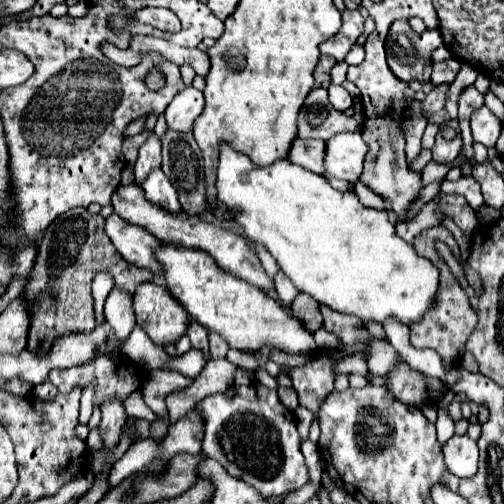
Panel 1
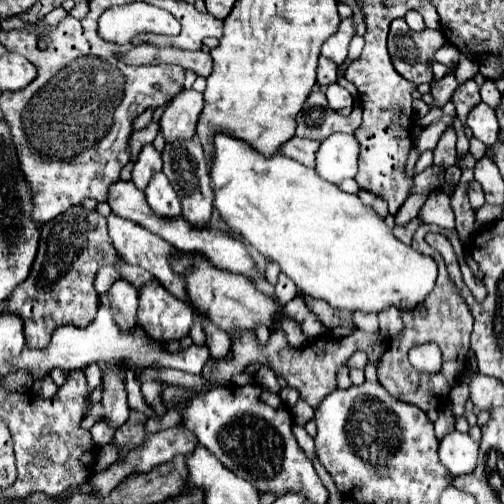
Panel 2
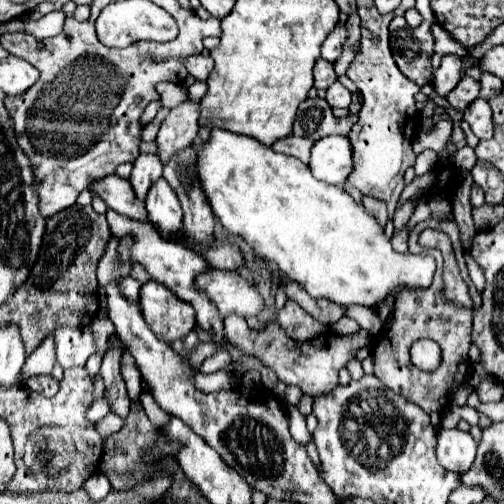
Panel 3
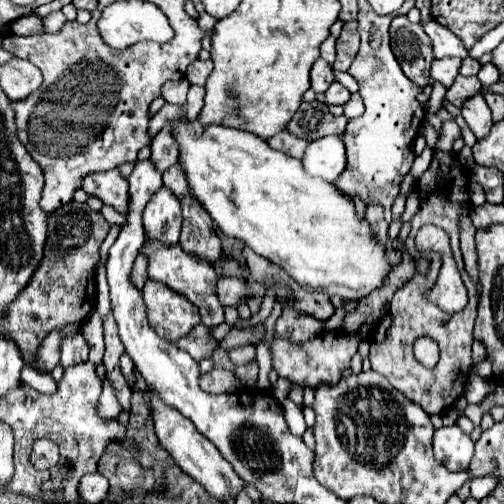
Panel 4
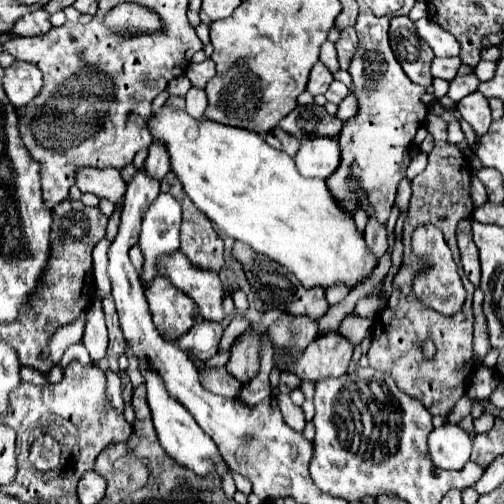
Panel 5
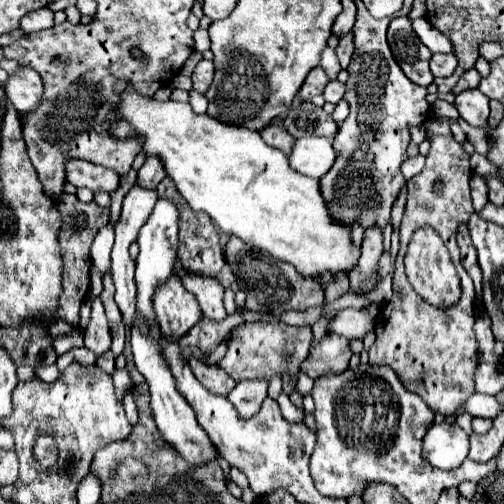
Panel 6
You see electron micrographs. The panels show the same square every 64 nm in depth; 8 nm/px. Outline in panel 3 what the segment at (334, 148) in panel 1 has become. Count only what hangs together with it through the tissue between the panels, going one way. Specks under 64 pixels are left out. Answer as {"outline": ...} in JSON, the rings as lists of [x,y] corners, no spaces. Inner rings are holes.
{"outline":[[[326,136],[312,148],[312,174],[328,184],[344,184],[354,170],[352,144],[348,136]]]}

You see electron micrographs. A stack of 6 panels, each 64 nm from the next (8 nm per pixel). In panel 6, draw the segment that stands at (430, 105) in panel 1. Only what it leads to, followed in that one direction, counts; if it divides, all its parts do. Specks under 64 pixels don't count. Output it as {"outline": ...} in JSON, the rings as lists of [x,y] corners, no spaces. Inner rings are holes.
{"outline":[[[434,54],[430,60],[430,70],[434,76],[452,76],[458,66],[458,58],[452,54]]]}

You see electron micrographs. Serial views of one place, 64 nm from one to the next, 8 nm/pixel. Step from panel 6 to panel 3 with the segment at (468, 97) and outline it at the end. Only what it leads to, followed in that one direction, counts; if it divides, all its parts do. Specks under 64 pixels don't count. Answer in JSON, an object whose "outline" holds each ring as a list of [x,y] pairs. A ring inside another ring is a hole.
{"outline":[[[482,98],[474,100],[470,108],[464,112],[464,120],[470,124],[472,132],[480,140],[490,140],[494,134],[494,122],[492,122],[492,110],[490,104]]]}

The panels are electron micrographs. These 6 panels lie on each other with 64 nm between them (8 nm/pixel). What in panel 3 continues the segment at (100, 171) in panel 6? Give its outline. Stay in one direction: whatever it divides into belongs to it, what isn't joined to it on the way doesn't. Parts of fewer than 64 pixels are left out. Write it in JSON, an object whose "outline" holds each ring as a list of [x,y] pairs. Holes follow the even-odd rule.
{"outline":[[[108,176],[108,180],[100,180],[96,184],[96,196],[100,196],[110,210],[128,216],[132,220],[148,222],[148,212],[144,208],[144,202],[136,198],[130,180],[124,180],[120,176]]]}

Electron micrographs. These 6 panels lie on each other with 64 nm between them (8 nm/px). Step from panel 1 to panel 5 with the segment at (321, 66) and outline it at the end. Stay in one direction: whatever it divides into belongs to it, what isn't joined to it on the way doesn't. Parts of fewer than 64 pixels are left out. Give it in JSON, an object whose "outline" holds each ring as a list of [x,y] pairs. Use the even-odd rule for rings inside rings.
{"outline":[[[316,62],[314,64],[314,68],[312,68],[312,72],[310,72],[310,82],[308,82],[308,92],[312,94],[312,96],[316,96],[316,94],[324,94],[326,90],[328,90],[328,86],[332,84],[332,72],[322,64],[322,62]]]}

